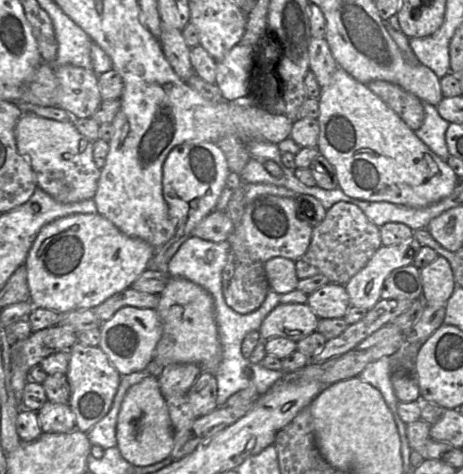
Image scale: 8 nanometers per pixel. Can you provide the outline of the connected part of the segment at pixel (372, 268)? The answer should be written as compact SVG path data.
M415 237L396 245L382 245L367 264L344 285L349 295L350 305L371 309L381 299L381 289L389 274L397 268L413 264L421 247Z

